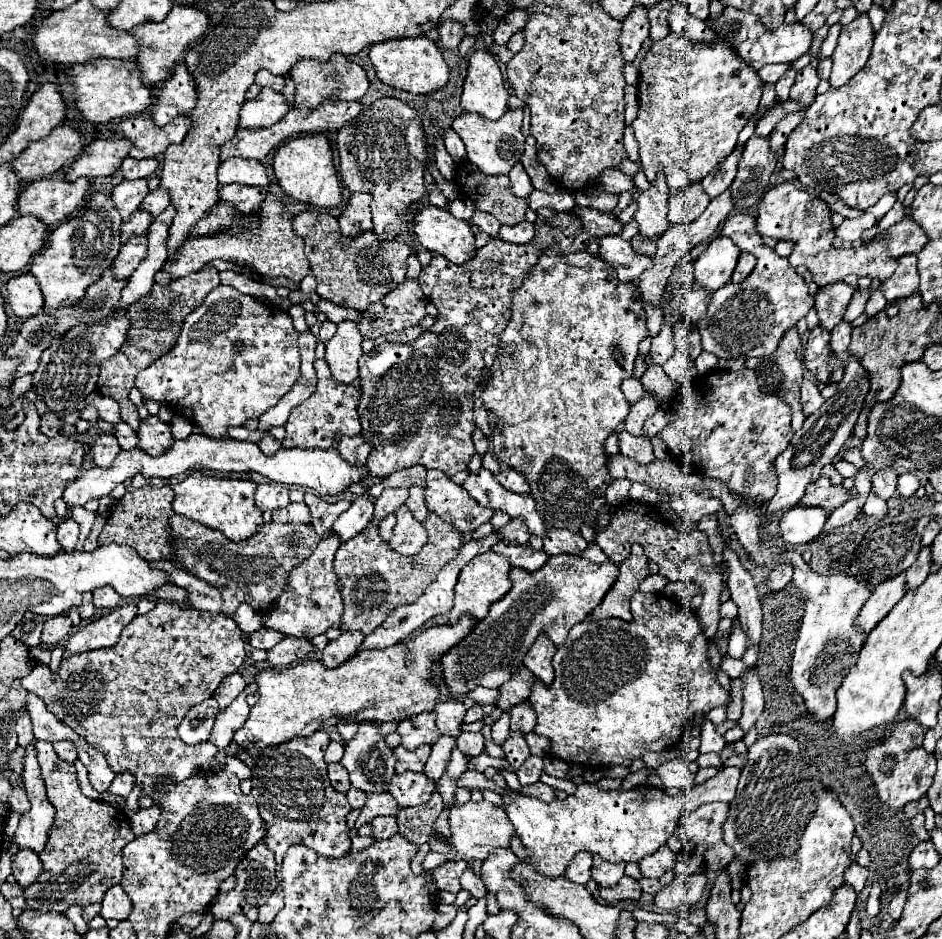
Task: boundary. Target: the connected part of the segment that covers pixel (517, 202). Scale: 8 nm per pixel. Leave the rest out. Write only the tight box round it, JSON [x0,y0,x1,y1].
[457,163,527,225]

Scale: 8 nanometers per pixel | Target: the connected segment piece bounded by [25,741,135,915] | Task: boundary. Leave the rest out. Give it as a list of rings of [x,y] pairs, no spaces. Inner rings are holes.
[[[35,741],[35,749],[47,785],[49,803],[55,807],[55,819],[49,829],[45,849],[39,853],[39,859],[43,861],[43,873],[33,885],[25,889],[25,899],[29,909],[65,915],[71,905],[85,907],[91,903],[101,903],[103,893],[111,885],[119,883],[123,873],[121,851],[129,841],[135,839],[135,835],[131,833],[127,815],[121,809],[111,807],[105,801],[91,801],[81,793],[75,765],[61,761],[51,743]]]

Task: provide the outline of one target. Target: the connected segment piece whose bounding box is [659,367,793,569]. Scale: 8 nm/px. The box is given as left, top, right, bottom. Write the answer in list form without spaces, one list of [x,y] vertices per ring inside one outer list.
[[[749,367],[739,371],[715,369],[699,377],[695,383],[680,387],[678,402],[672,401],[675,403],[674,420],[659,433],[661,439],[670,454],[685,469],[684,472],[691,473],[692,464],[684,462],[682,458],[695,456],[699,473],[725,481],[733,493],[749,495],[753,507],[739,507],[733,515],[729,515],[729,523],[751,561],[755,565],[775,569],[771,561],[763,561],[763,553],[771,553],[771,545],[761,547],[759,513],[767,507],[767,501],[777,491],[777,473],[773,467],[775,457],[783,453],[793,439],[791,407],[787,407],[781,397],[763,393],[757,385],[755,371]]]

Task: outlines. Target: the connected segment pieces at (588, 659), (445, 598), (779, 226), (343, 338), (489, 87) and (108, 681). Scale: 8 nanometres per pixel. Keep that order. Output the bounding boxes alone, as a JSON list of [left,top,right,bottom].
[[529,591,729,767],[363,531,501,649],[757,183,897,287],[325,321,363,383],[461,51,509,119],[21,603,245,795]]

